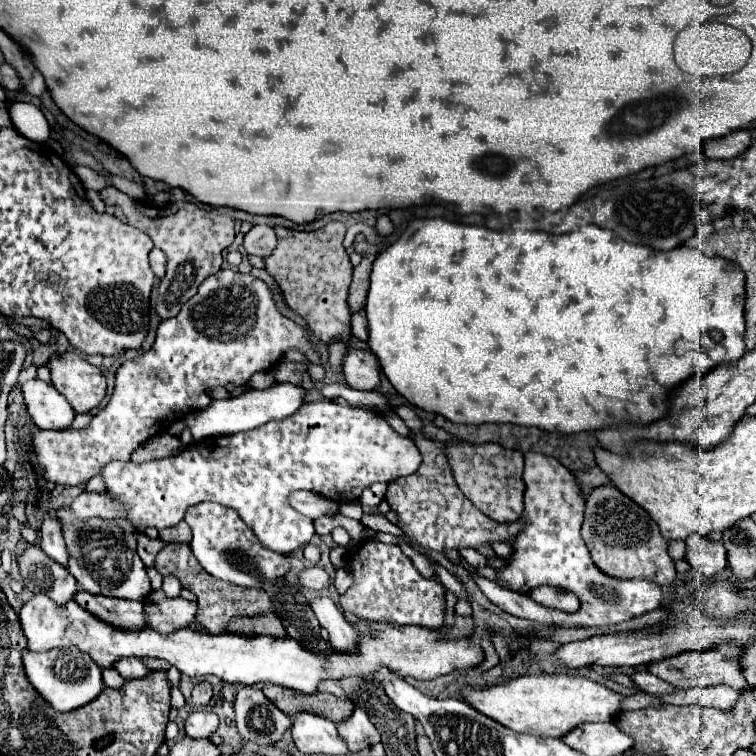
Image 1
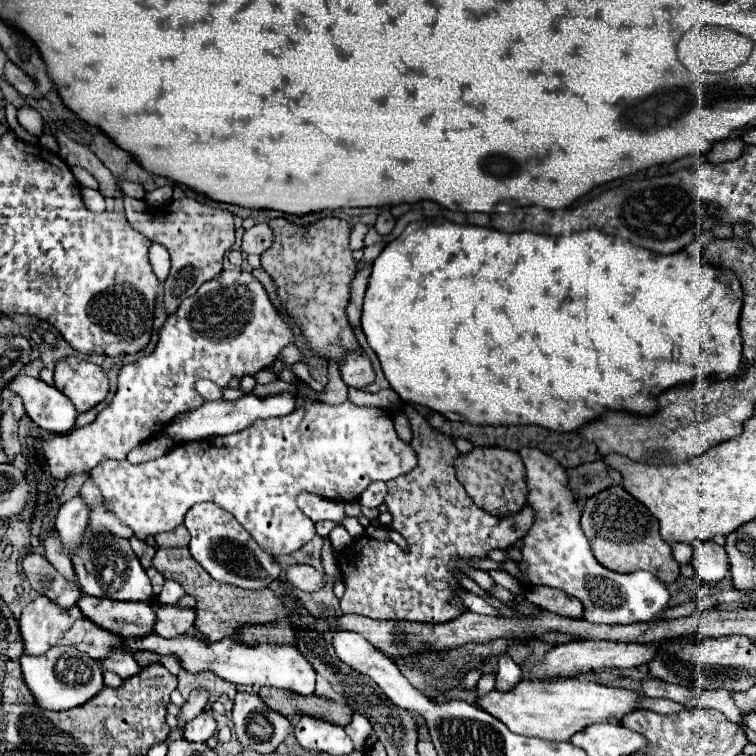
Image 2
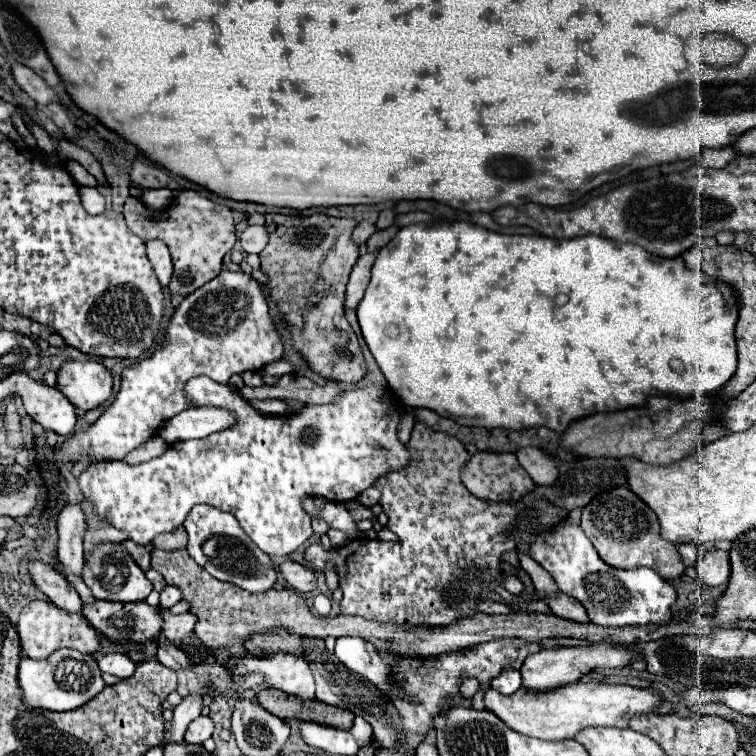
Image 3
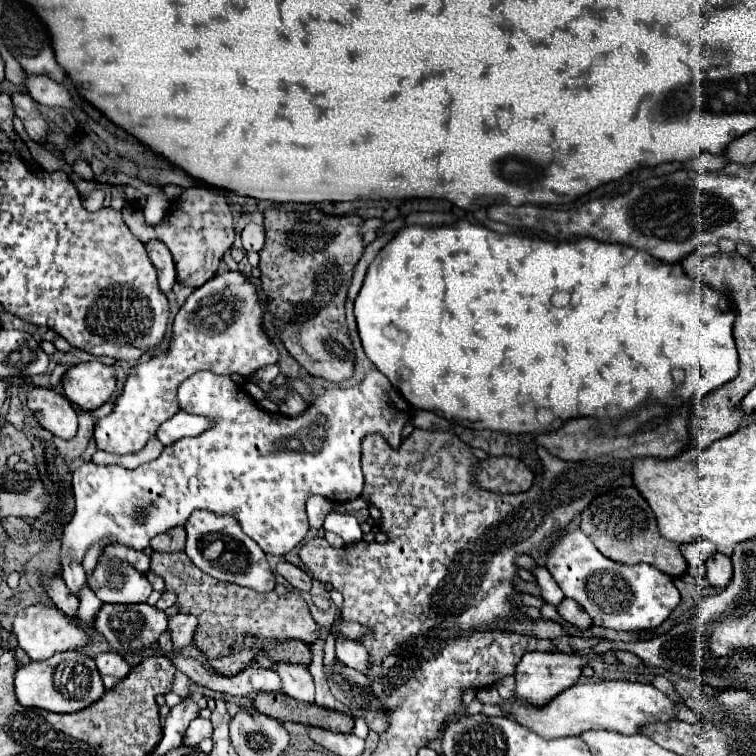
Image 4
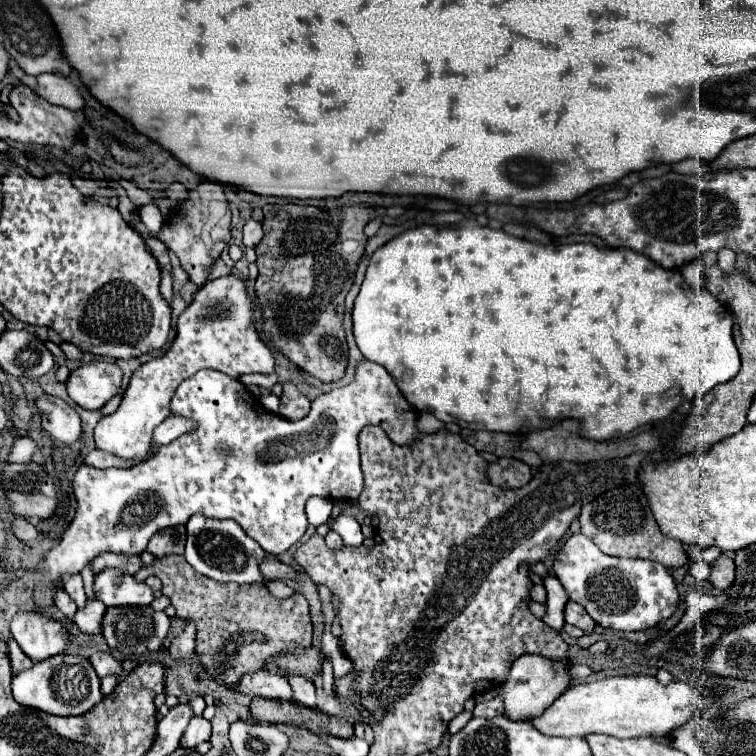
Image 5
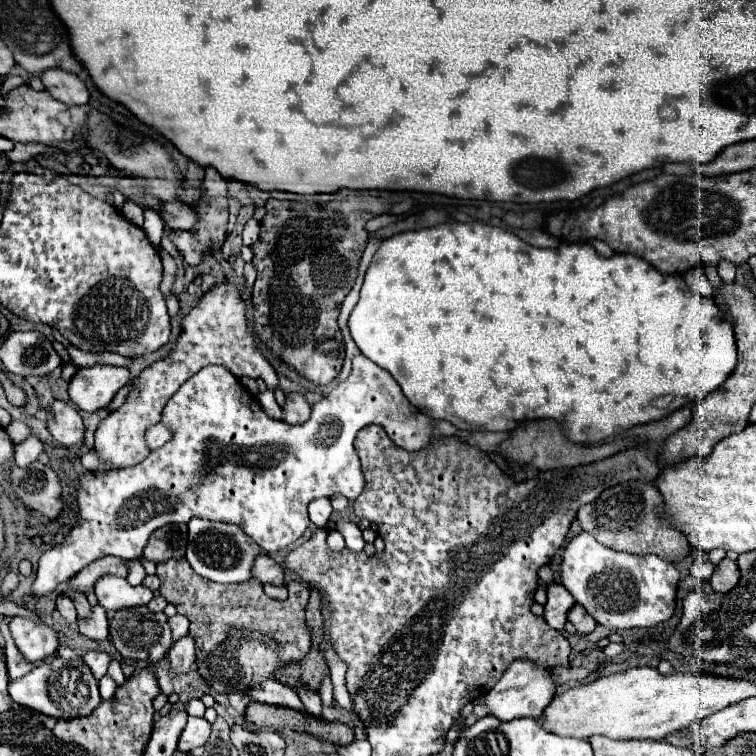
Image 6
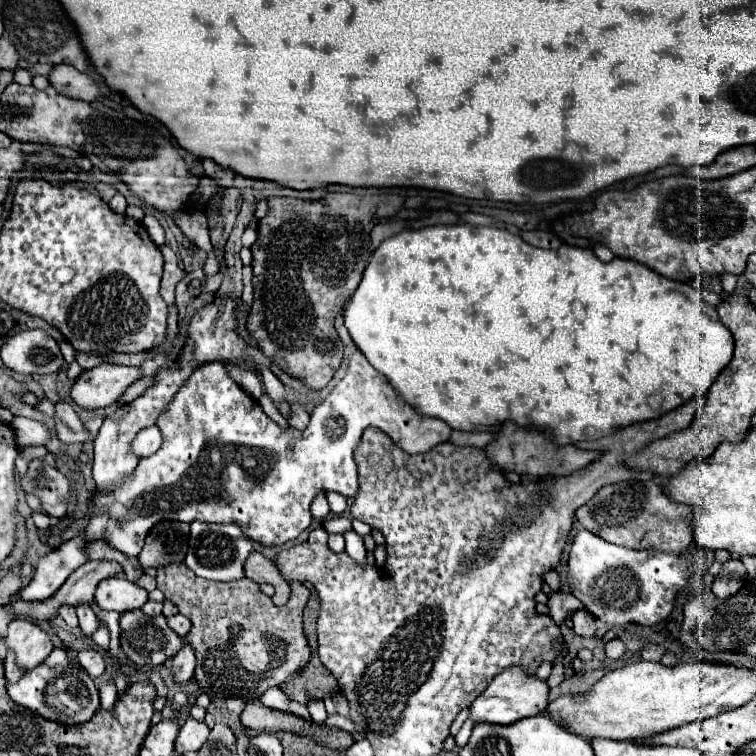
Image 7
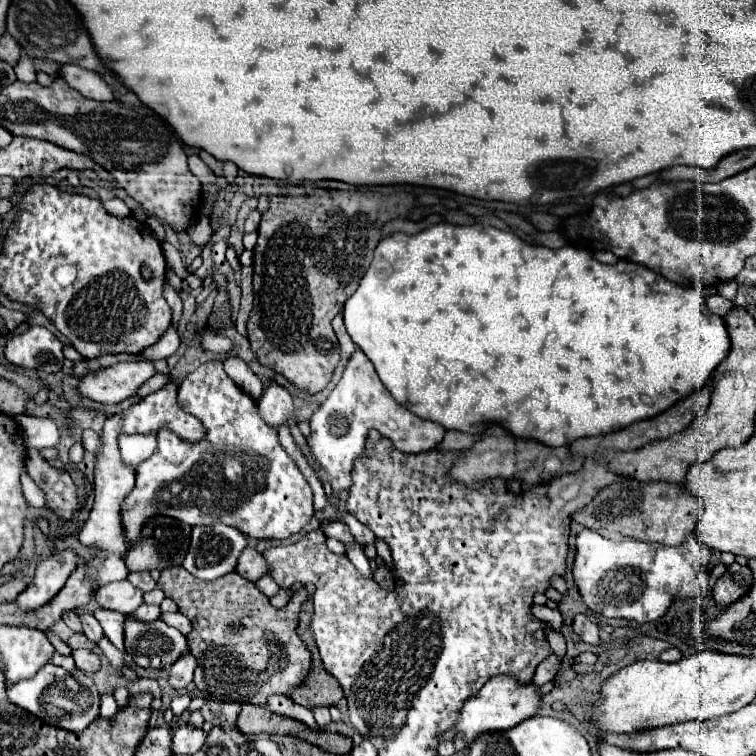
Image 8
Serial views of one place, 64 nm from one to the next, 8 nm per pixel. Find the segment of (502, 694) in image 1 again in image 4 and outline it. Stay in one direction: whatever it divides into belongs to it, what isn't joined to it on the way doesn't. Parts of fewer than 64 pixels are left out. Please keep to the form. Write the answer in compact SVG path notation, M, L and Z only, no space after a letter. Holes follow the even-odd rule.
M600 680L588 684L574 684L560 692L548 706L532 708L518 704L516 700L502 702L504 714L512 716L518 724L530 728L542 738L560 736L580 736L588 730L610 730L618 734L640 734L642 728L656 722L676 720L676 700L666 692L658 690L654 684L646 682L626 682L626 680ZM494 686L480 690L480 692L476 694L476 698L478 698L482 704L498 704L498 702L500 702L500 696L498 696L498 692L496 692Z

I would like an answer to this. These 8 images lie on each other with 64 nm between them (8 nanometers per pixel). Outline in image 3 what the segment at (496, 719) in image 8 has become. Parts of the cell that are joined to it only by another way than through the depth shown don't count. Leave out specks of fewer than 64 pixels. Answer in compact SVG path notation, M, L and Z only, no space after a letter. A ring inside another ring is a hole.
M592 644L592 646L576 646L576 648L554 648L554 650L540 650L532 656L528 656L520 668L522 674L522 688L530 692L548 692L556 690L560 686L578 682L584 674L590 670L602 666L602 668L624 668L632 658L636 658L636 652L628 652L624 648L616 648L612 644Z

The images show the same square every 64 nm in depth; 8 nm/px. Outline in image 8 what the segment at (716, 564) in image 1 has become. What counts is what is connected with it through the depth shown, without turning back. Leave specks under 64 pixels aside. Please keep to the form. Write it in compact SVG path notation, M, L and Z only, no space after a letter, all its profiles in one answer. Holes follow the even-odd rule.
M734 562L716 582L712 596L716 600L716 604L720 606L728 606L734 604L736 600L740 600L742 596L748 594L748 588L752 588L754 584L754 576L752 570L748 566L740 566L738 562Z

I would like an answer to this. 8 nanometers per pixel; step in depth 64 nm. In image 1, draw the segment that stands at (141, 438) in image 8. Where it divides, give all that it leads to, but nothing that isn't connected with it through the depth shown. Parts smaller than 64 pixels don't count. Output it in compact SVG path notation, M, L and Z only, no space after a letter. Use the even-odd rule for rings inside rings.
M274 384L266 390L248 390L236 398L230 400L212 400L210 406L206 406L204 410L196 412L196 414L188 414L186 418L182 418L184 426L190 430L194 440L204 440L204 438L212 438L212 436L228 436L228 434L236 434L236 432L244 432L256 426L262 426L268 420L284 420L286 416L290 416L292 412L296 412L304 400L304 388L294 386L294 384Z

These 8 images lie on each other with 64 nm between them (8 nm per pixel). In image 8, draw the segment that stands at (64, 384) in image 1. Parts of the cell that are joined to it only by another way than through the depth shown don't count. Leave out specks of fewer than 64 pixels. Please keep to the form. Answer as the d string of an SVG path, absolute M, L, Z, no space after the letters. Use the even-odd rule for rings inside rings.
M152 360L140 362L118 362L116 366L88 372L78 390L82 396L102 404L118 404L138 394L140 386L156 374Z

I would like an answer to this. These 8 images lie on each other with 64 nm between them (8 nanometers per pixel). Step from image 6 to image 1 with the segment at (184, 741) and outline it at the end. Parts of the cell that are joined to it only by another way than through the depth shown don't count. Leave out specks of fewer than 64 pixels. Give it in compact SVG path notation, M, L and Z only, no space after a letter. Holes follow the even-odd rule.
M206 708L206 710L194 710L188 718L186 718L186 722L184 722L184 726L186 726L186 734L190 736L190 738L210 738L214 732L216 732L216 728L218 728L218 716L210 710L210 708Z

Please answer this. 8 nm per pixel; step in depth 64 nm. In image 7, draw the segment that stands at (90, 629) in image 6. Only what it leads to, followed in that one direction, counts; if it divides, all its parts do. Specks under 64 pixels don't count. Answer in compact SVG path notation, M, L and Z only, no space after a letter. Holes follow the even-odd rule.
M100 624L100 628L98 628L100 632L96 632L96 634L92 634L92 640L104 650L104 652L108 652L110 648L108 648L108 644L110 644L110 634L108 634L108 630L106 630L106 626L104 624Z

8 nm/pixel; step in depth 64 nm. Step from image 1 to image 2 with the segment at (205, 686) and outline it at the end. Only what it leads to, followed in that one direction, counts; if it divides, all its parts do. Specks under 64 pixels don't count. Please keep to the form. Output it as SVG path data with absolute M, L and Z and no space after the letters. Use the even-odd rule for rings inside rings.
M194 690L186 704L178 712L178 728L184 728L190 720L194 720L206 706L208 702L208 692L206 690Z

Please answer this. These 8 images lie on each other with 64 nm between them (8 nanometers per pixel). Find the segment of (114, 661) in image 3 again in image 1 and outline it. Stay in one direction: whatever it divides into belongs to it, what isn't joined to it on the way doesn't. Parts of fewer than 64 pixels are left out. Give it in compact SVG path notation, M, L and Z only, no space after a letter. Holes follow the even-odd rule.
M120 658L112 666L124 680L134 680L134 678L144 678L148 674L148 668L138 660L138 658Z

